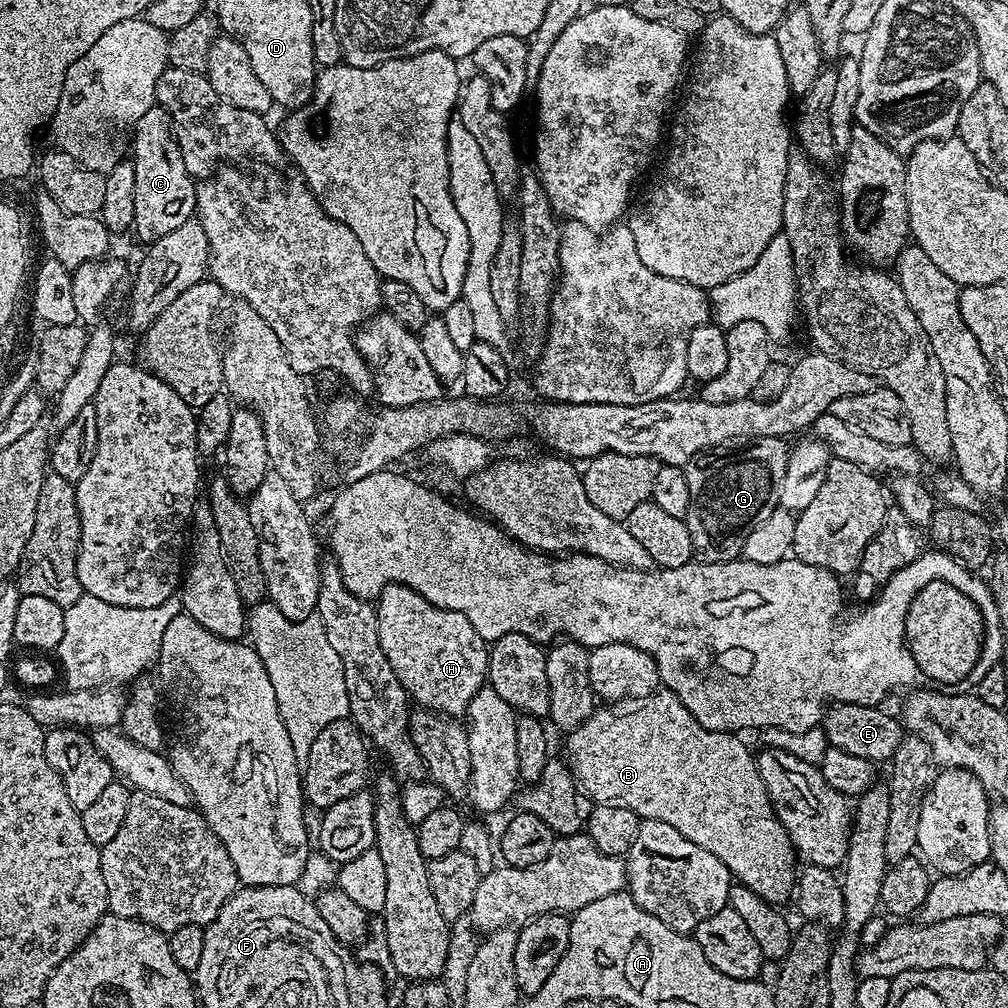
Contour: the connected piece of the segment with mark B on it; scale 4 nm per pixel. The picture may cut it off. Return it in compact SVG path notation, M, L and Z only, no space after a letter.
M658 690L655 694L648 697L647 700L637 703L635 707L633 707L636 708L633 712L611 712L608 708L611 707L601 707L599 710L593 712L589 720L582 722L582 726L573 728L567 733L568 756L566 755L566 760L571 767L573 776L576 778L579 791L583 793L593 805L617 804L623 808L634 810L634 814L639 816L641 821L661 820L670 826L674 826L674 830L678 830L678 834L690 838L690 842L702 846L702 850L710 850L710 854L714 854L714 858L722 861L726 866L726 870L733 876L735 883L746 885L750 890L754 890L754 894L758 894L762 899L771 904L784 906L787 900L789 903L796 886L796 878L798 875L796 849L793 848L790 838L782 826L782 822L777 818L776 811L772 809L772 803L766 794L766 786L762 782L762 778L756 769L756 756L754 752L751 752L751 750L740 741L741 737L731 732L708 730L706 726L699 724L694 718L694 714L690 714L690 710L686 710L686 706L682 706L682 702L674 693L667 690Z

